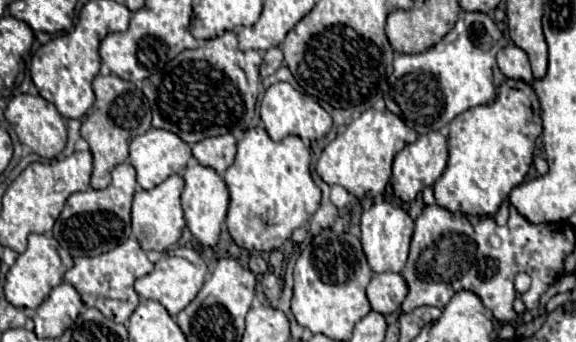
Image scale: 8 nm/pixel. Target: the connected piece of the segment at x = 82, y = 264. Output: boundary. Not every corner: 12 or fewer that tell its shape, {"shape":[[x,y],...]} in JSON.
{"shape":[[138,240],[76,258],[64,280],[88,308],[126,322],[152,272]]}

